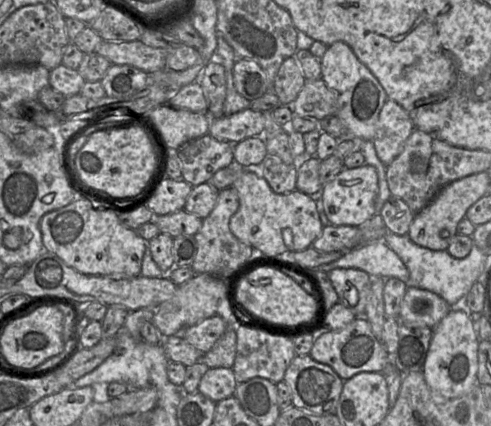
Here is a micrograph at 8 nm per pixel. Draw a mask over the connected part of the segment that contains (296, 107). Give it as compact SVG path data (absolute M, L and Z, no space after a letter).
M323 79L306 80L291 106L295 116L315 121L337 115L336 94Z

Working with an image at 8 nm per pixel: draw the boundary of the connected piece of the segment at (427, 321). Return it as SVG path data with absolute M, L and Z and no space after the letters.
M407 287L399 311L399 319L412 324L435 327L452 309L438 294L429 290Z

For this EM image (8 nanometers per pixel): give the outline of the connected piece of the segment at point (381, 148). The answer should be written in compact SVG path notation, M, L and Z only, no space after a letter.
M388 98L380 111L372 140L377 156L384 165L389 165L396 158L414 129L408 112Z

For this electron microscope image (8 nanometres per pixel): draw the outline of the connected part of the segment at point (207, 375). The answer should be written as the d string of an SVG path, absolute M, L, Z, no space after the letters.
M204 368L198 392L217 403L232 396L236 386L232 368Z

